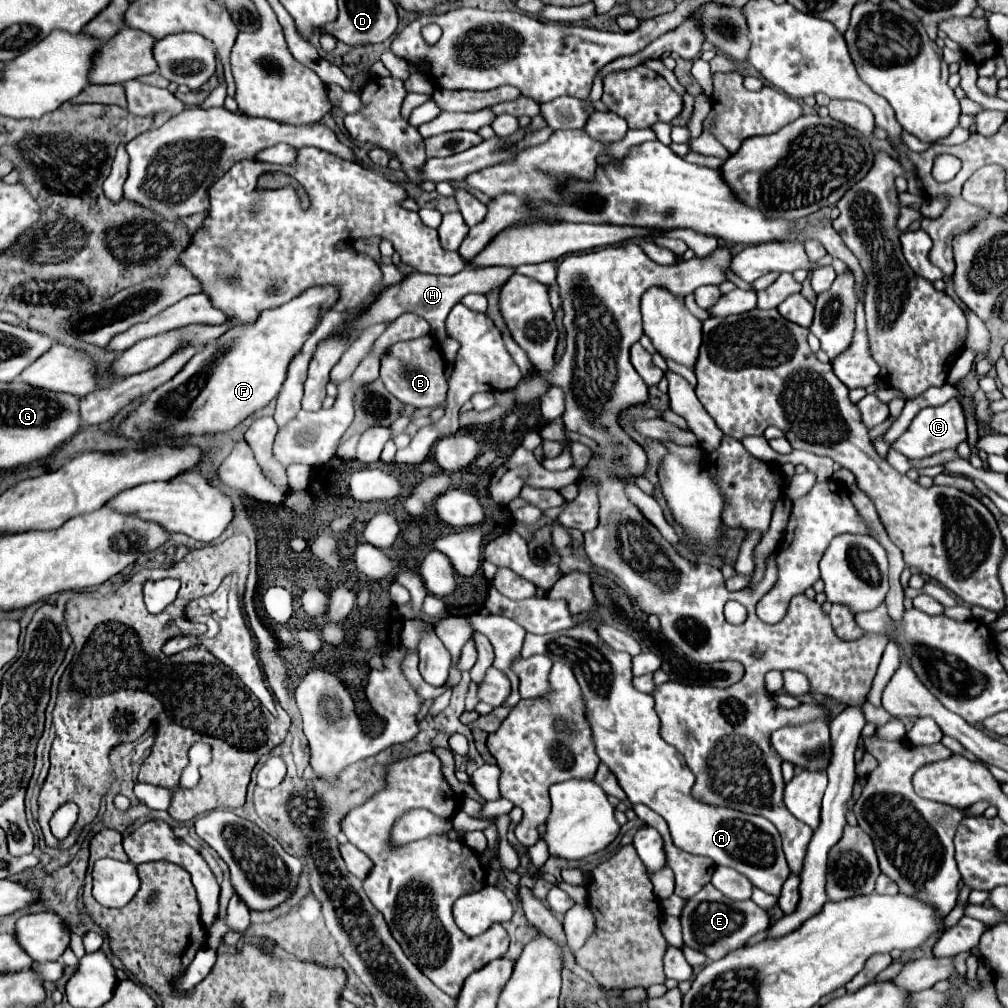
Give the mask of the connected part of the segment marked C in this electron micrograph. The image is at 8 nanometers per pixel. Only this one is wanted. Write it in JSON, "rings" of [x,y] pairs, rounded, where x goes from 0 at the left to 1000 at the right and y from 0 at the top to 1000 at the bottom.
{"rings":[[[947,395],[938,398],[931,404],[919,404],[915,406],[903,424],[885,439],[889,447],[895,451],[901,451],[903,455],[917,455],[921,451],[927,451],[937,445],[948,445],[949,442],[959,437],[958,418],[954,405]]]}

